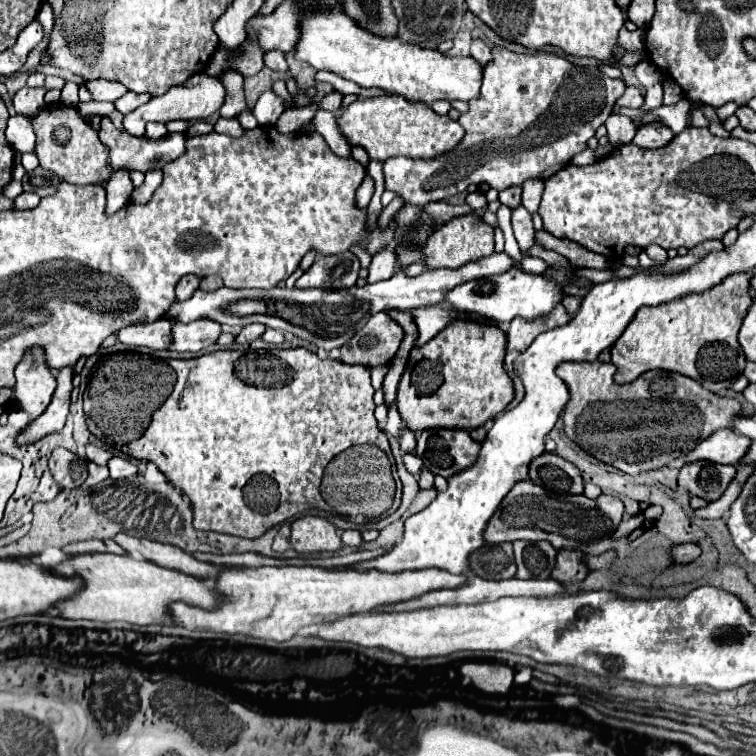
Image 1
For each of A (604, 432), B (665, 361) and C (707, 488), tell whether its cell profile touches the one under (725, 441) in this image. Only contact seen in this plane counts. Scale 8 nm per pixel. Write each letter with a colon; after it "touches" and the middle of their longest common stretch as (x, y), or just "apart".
A: touches (704, 438)
B: apart
C: touches (709, 462)

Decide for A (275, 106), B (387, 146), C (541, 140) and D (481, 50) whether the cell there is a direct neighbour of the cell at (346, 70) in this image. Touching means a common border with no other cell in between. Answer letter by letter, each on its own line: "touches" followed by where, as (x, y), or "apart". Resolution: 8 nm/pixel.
A: apart
B: touches (406, 98)
C: touches (480, 87)
D: touches (476, 61)

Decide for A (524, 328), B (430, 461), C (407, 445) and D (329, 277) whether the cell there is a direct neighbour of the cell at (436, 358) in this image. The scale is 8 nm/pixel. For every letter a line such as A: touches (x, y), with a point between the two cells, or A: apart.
A: touches (506, 338)
B: touches (443, 427)
C: touches (411, 430)
D: apart

